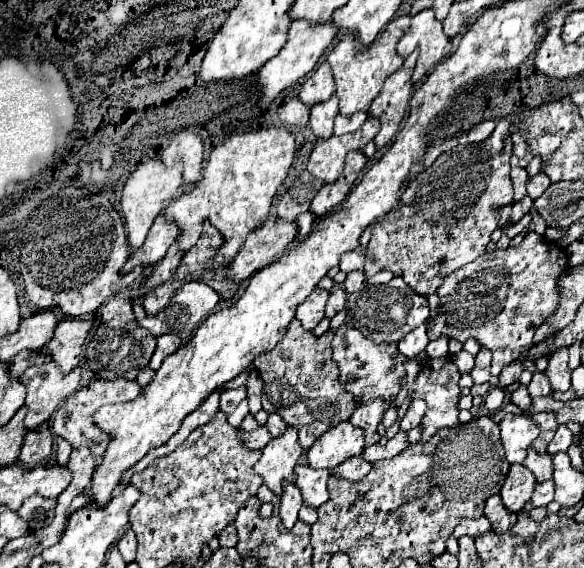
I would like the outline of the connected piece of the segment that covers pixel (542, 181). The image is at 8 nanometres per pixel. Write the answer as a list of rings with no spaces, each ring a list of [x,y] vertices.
[[[541,171],[541,173],[537,173],[537,175],[533,175],[531,179],[529,179],[529,183],[527,183],[527,193],[533,197],[533,199],[537,199],[537,197],[541,197],[543,195],[543,191],[549,187],[549,177]]]

